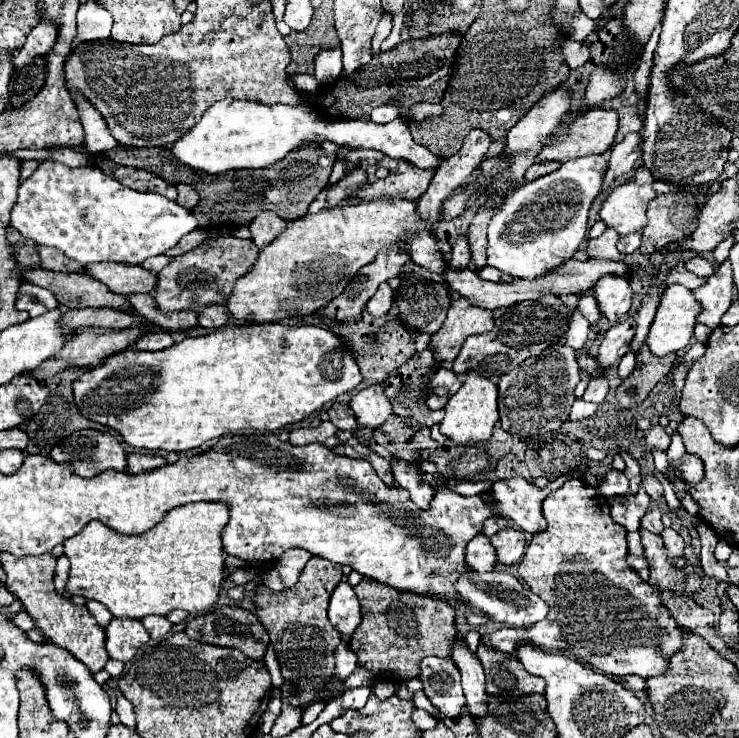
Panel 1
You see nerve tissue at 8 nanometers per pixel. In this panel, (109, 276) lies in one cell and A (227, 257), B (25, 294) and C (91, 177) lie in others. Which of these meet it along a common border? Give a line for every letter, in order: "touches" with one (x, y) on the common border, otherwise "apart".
A: touches (156, 283)
B: apart
C: touches (114, 261)

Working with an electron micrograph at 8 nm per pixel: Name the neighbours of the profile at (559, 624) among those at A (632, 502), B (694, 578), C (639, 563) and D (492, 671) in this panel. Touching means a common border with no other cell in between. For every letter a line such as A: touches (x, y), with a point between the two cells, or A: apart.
A: touches (614, 520)
B: touches (653, 586)
C: touches (634, 569)
D: touches (496, 649)

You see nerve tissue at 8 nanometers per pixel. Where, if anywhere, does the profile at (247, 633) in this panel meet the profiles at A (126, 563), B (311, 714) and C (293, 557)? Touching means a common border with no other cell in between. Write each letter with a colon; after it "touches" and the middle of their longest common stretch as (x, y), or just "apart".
A: touches (204, 611)
B: apart
C: apart

